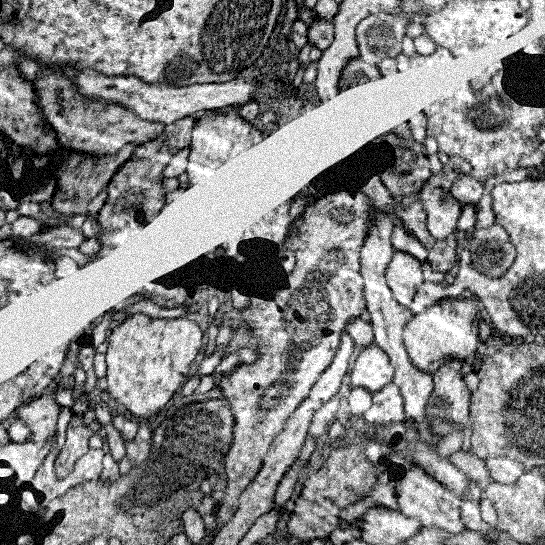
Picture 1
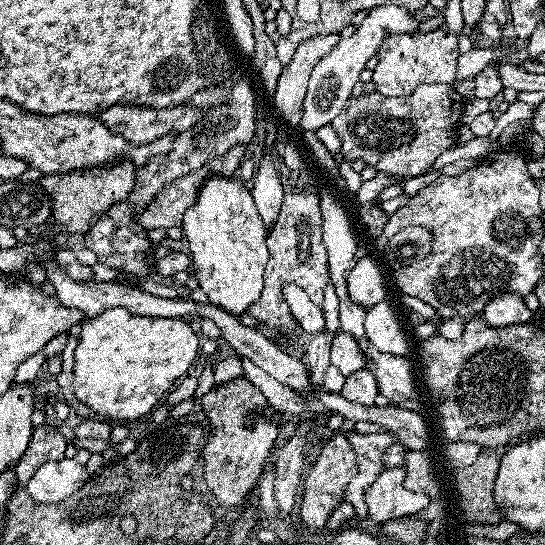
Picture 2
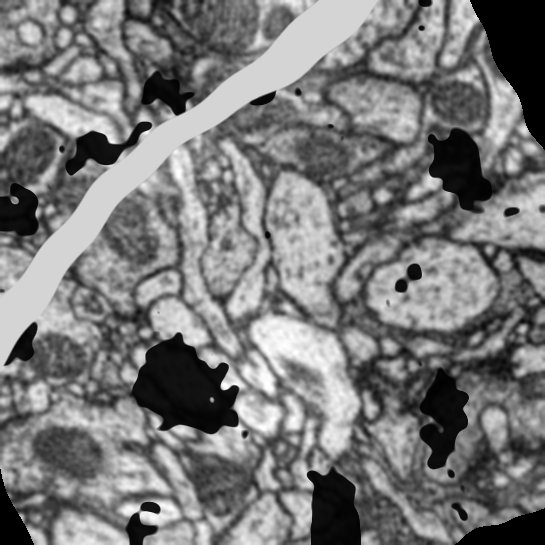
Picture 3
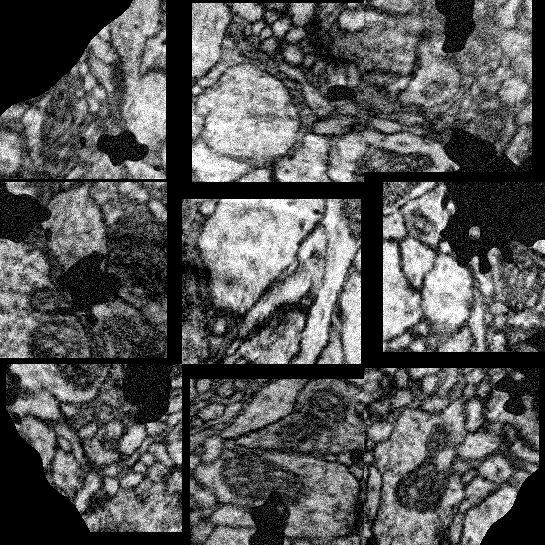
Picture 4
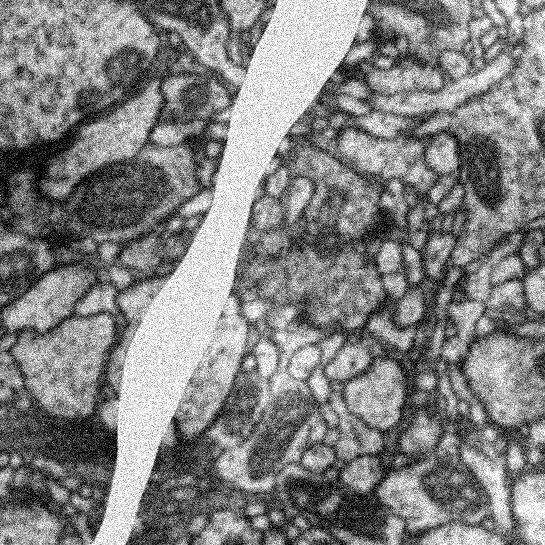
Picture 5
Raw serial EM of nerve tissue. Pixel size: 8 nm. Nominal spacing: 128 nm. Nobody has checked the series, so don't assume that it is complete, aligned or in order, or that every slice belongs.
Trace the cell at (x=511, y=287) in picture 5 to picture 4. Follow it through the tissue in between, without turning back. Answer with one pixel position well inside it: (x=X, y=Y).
(x=497, y=466)

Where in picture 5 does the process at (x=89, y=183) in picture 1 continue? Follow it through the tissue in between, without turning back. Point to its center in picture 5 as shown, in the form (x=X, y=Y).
(x=111, y=140)

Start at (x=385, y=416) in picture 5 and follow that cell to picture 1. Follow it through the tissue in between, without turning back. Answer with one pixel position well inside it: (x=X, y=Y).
(x=452, y=327)

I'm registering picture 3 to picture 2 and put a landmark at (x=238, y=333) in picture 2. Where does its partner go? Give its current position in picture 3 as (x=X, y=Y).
(x=327, y=313)

